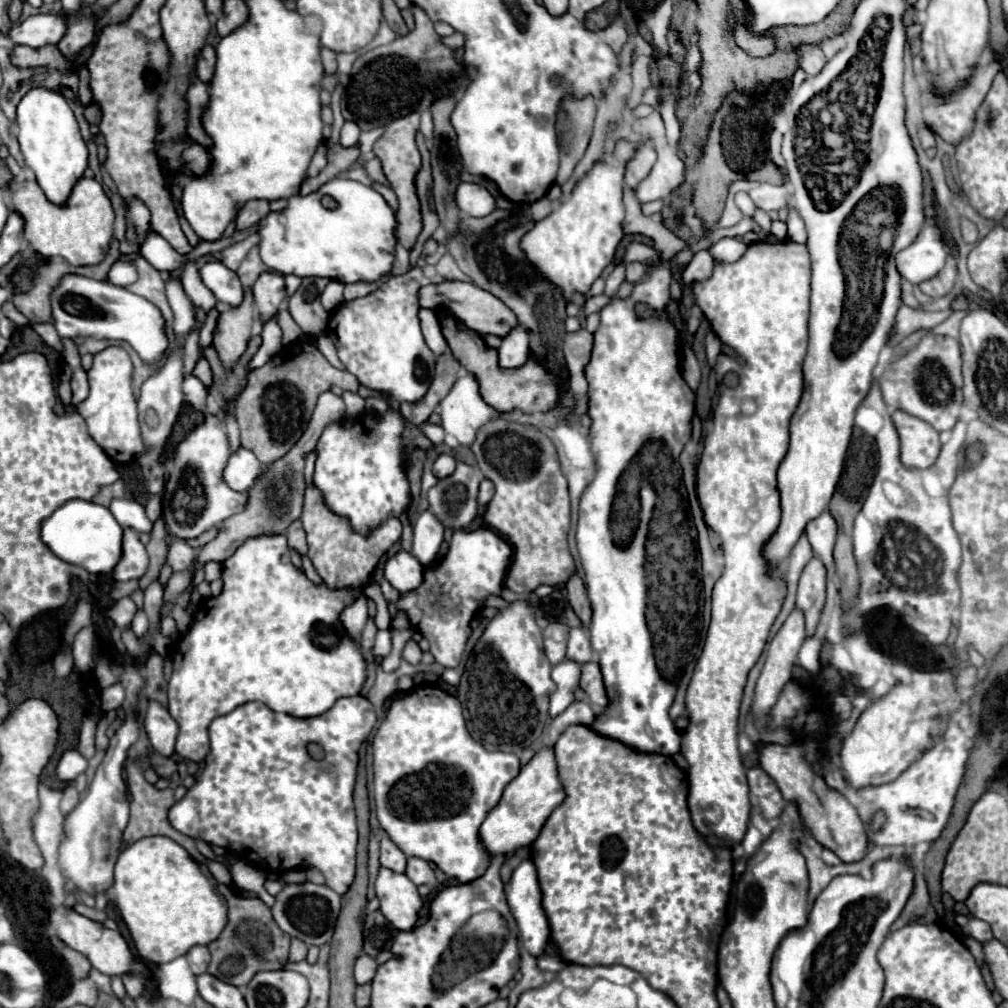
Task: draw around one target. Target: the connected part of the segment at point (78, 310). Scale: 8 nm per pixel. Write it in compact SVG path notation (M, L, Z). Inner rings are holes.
M65 275L61 283L51 293L55 329L65 339L111 339L111 341L127 341L143 363L157 363L169 345L165 333L165 319L161 311L147 299L127 291L125 287L111 285L107 281L95 281L81 275Z

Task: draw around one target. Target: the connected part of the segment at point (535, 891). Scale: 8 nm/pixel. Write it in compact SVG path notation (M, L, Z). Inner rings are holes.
M525 859L513 871L511 881L505 885L505 895L519 925L519 935L527 951L535 957L543 955L549 941L549 923L541 907L541 889L533 861Z

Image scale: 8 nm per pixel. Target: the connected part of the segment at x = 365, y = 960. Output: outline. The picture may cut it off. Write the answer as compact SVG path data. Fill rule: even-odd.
M361 955L361 957L357 959L357 963L355 963L355 981L357 981L357 985L369 983L369 981L373 979L375 971L377 971L375 959L369 957L369 955Z

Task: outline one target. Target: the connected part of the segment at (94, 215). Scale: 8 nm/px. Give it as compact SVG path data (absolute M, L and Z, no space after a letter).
M87 177L79 179L77 185L73 187L71 197L67 199L67 205L63 207L47 201L37 181L25 181L21 185L13 183L9 193L13 209L19 211L25 219L25 237L37 253L45 257L59 255L75 267L99 265L105 259L109 251L109 241L113 237L115 213L101 183Z

